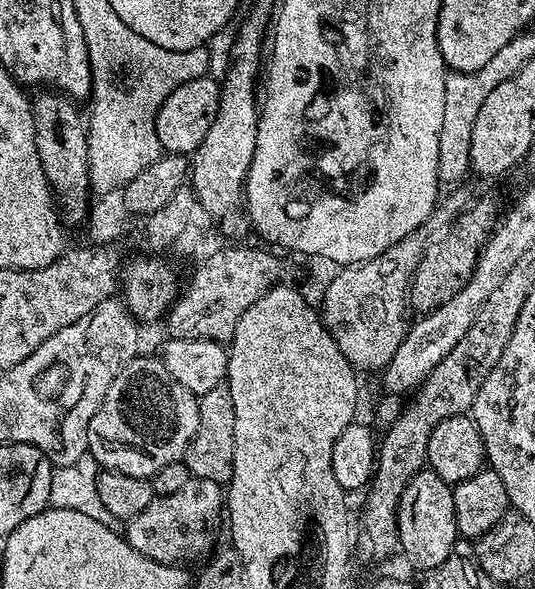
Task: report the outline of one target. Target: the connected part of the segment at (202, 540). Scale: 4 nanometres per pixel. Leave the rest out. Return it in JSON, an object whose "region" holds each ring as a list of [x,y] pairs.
{"region":[[[190,477],[187,485],[181,486],[176,493],[156,496],[151,505],[143,509],[143,513],[128,520],[123,538],[139,553],[160,563],[188,564],[188,559],[197,559],[205,554],[208,556],[214,550],[217,530],[223,527],[226,503],[222,484]]]}

